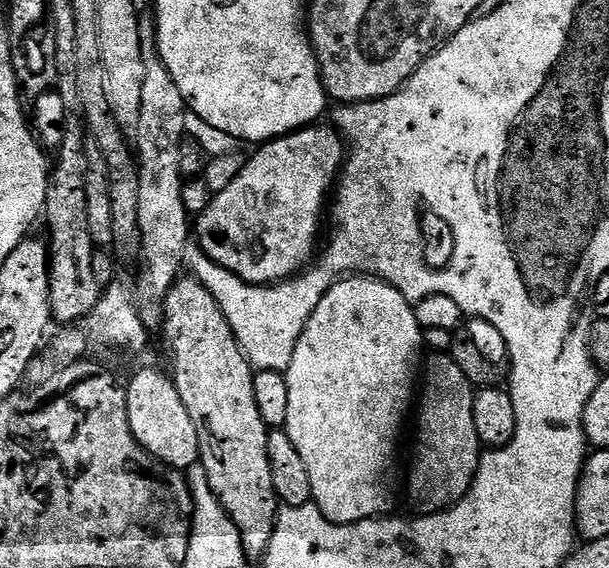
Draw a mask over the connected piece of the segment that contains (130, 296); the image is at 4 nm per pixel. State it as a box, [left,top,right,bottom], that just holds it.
[56,18,190,360]

